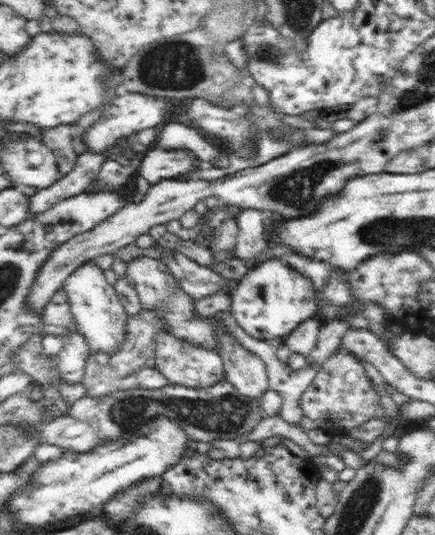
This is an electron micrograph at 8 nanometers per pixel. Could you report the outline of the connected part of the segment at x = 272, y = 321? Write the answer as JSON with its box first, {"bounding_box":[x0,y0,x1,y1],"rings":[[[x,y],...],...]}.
{"bounding_box":[229,258,320,341],"rings":[[[281,258],[255,265],[237,281],[231,291],[229,312],[250,337],[276,341],[292,333],[302,322],[318,313],[320,299],[312,279],[292,269]]]}

